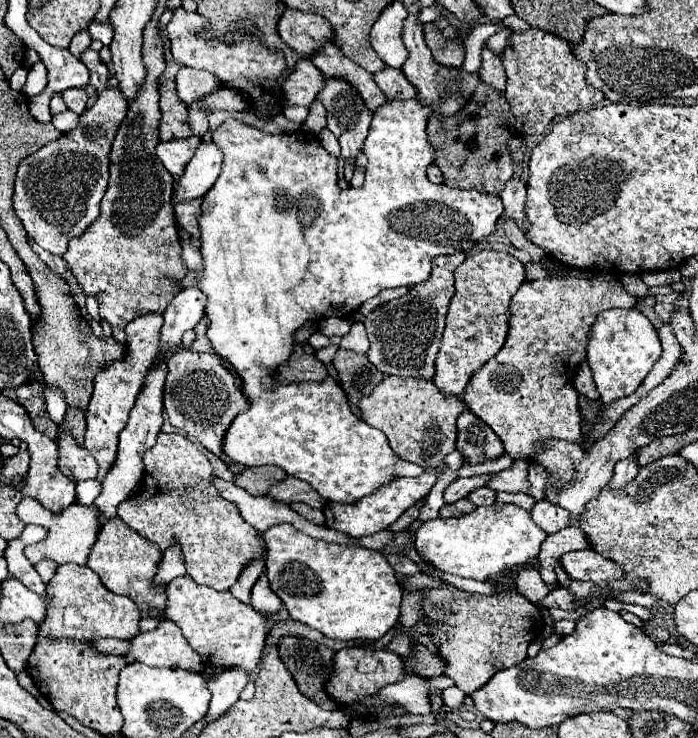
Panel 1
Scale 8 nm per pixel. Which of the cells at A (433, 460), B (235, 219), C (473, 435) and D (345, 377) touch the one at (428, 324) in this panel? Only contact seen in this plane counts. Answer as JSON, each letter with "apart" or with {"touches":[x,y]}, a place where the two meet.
{"A":{"touches":[408,376]},"B":{"touches":[430,265]},"C":"apart","D":{"touches":[374,365]}}

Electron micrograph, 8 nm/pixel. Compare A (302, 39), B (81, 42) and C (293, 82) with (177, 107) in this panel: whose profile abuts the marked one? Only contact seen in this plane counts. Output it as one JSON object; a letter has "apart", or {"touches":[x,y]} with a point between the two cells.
{"A":"apart","B":"apart","C":"apart"}

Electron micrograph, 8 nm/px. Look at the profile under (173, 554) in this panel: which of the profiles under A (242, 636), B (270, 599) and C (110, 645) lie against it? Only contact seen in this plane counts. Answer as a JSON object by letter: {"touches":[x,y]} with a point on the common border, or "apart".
{"A":{"touches":[175,578]},"B":"apart","C":"apart"}

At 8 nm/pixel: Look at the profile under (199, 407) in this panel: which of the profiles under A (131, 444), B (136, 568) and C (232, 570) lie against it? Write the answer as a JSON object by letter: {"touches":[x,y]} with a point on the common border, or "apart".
{"A":{"touches":[165,381]},"B":"apart","C":{"touches":[194,440]}}

